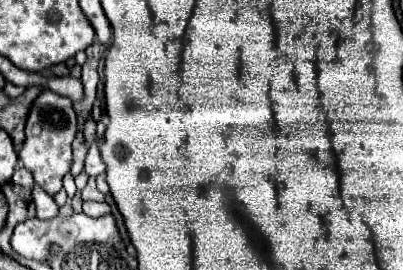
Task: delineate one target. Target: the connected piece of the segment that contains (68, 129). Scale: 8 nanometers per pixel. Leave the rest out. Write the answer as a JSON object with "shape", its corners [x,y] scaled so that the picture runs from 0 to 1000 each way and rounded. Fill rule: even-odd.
{"shape":[[[104,326],[99,356],[79,378],[65,444],[65,519],[50,556],[50,593],[65,630],[79,637],[89,681],[124,726],[139,726],[154,696],[159,644],[179,615],[179,526],[194,496],[194,430],[179,400],[179,370],[149,356],[119,326]]]}

